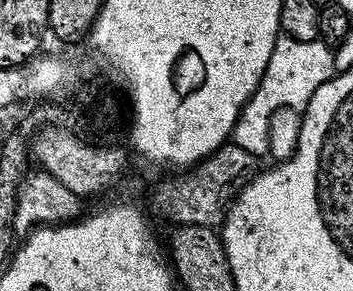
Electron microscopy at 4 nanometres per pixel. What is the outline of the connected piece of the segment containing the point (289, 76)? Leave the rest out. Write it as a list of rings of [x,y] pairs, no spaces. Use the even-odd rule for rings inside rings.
[[[280,34],[275,40],[269,65],[261,77],[258,89],[243,106],[243,112],[235,123],[234,143],[241,145],[245,153],[256,157],[266,156],[269,149],[269,121],[273,113],[281,107],[306,108],[315,90],[325,85],[325,81],[329,81],[331,76],[336,74],[334,57],[334,50],[327,48],[319,39],[297,41],[293,37]]]

